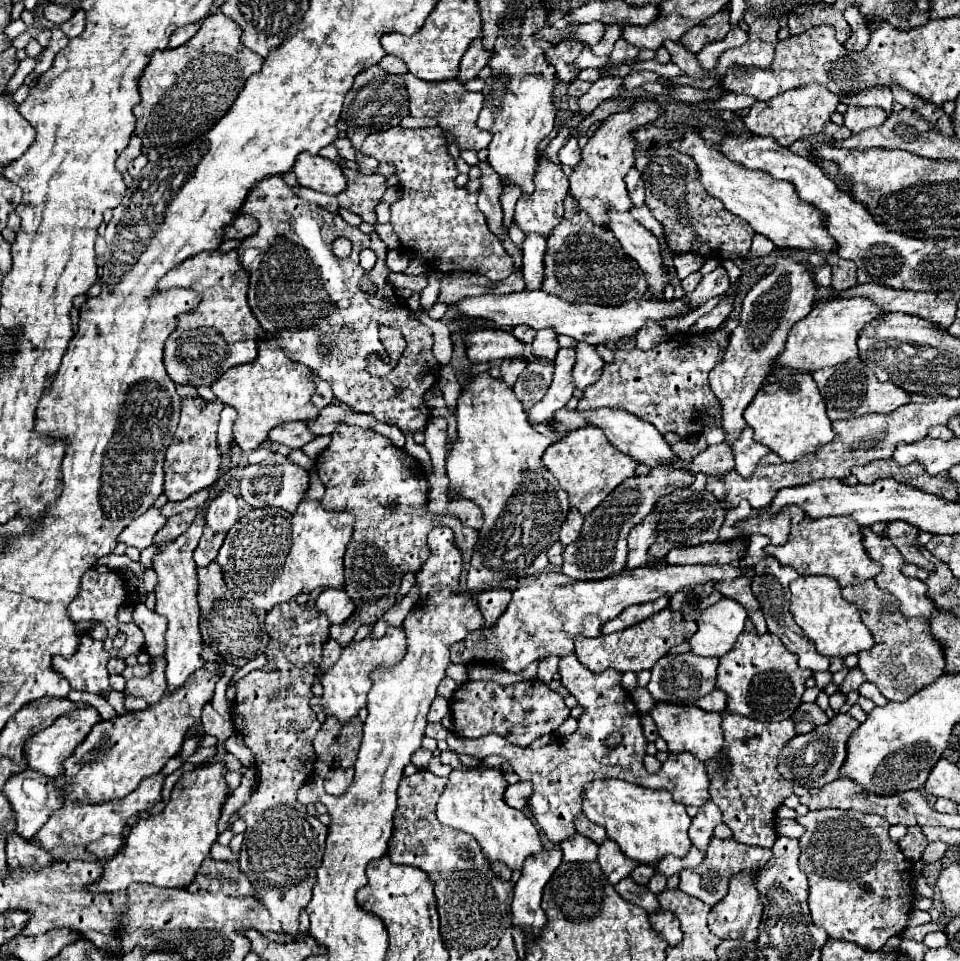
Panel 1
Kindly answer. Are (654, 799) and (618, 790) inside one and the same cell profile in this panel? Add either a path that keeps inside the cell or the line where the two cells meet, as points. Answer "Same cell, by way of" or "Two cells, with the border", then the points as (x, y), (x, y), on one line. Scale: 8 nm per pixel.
Same cell, by way of (636, 795)

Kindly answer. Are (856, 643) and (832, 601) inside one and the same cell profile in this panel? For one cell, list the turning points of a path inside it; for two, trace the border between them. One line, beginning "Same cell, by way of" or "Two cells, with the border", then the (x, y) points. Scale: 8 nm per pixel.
Same cell, by way of (836, 623)

